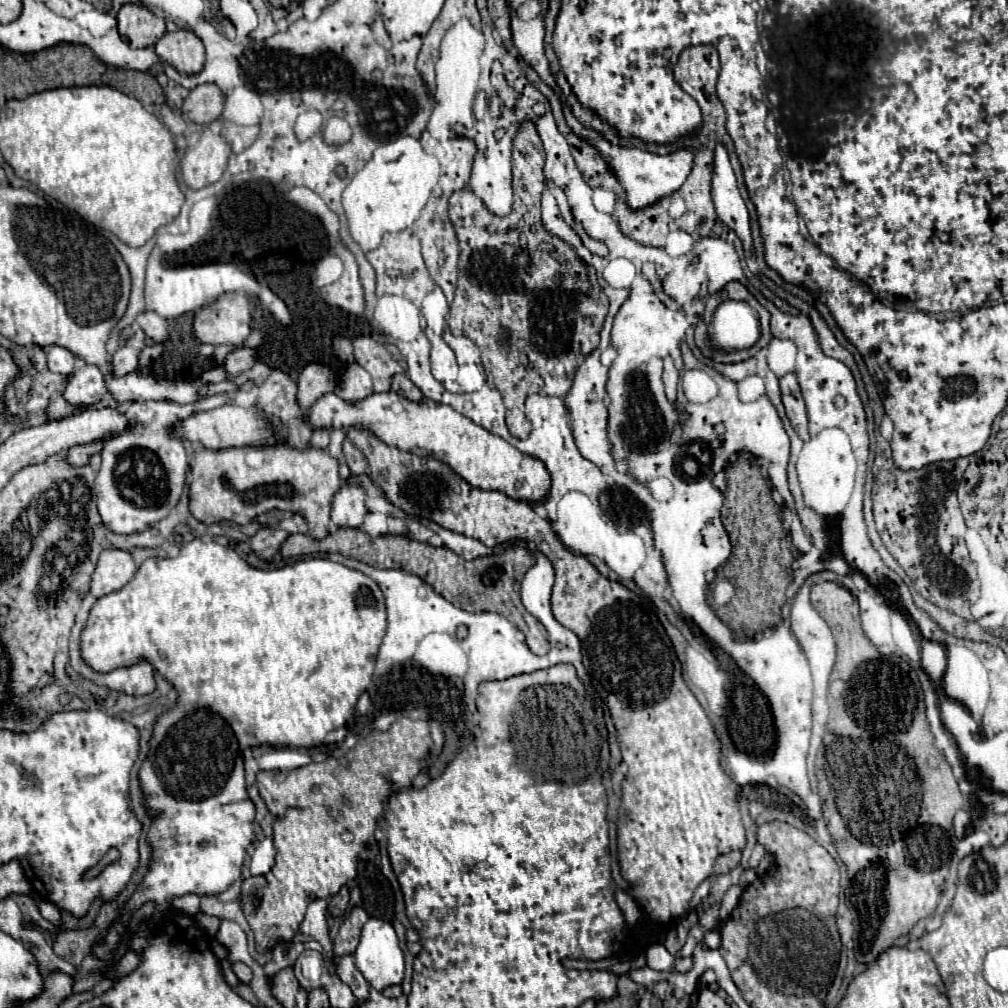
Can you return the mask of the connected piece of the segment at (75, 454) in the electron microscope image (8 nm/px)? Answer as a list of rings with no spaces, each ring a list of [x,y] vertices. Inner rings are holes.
[[[90,442],[88,446],[74,446],[72,450],[68,450],[68,462],[72,466],[84,466],[90,462],[90,456],[100,454],[104,442]]]

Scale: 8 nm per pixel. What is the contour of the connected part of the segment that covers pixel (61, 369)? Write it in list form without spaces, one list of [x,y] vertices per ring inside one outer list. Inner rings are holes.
[[[62,346],[48,348],[48,368],[56,374],[68,376],[74,372],[74,354]]]

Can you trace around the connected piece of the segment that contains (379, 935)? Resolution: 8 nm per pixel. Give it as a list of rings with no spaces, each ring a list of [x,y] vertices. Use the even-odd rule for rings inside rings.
[[[384,920],[364,924],[354,960],[374,988],[384,990],[396,980],[404,980],[404,950],[392,924]]]

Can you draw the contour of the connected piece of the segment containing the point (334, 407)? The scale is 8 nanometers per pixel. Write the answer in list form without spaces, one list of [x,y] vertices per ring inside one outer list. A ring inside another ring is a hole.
[[[390,390],[372,394],[356,404],[348,404],[330,392],[324,394],[308,410],[308,420],[312,428],[370,428],[382,442],[418,456],[434,456],[436,460],[456,470],[456,474],[460,474],[470,486],[482,490],[498,490],[512,500],[536,504],[544,502],[550,492],[552,480],[548,468],[540,462],[540,458],[520,454],[520,450],[516,450],[504,438],[484,430],[454,408],[426,398],[420,402],[410,402]]]

